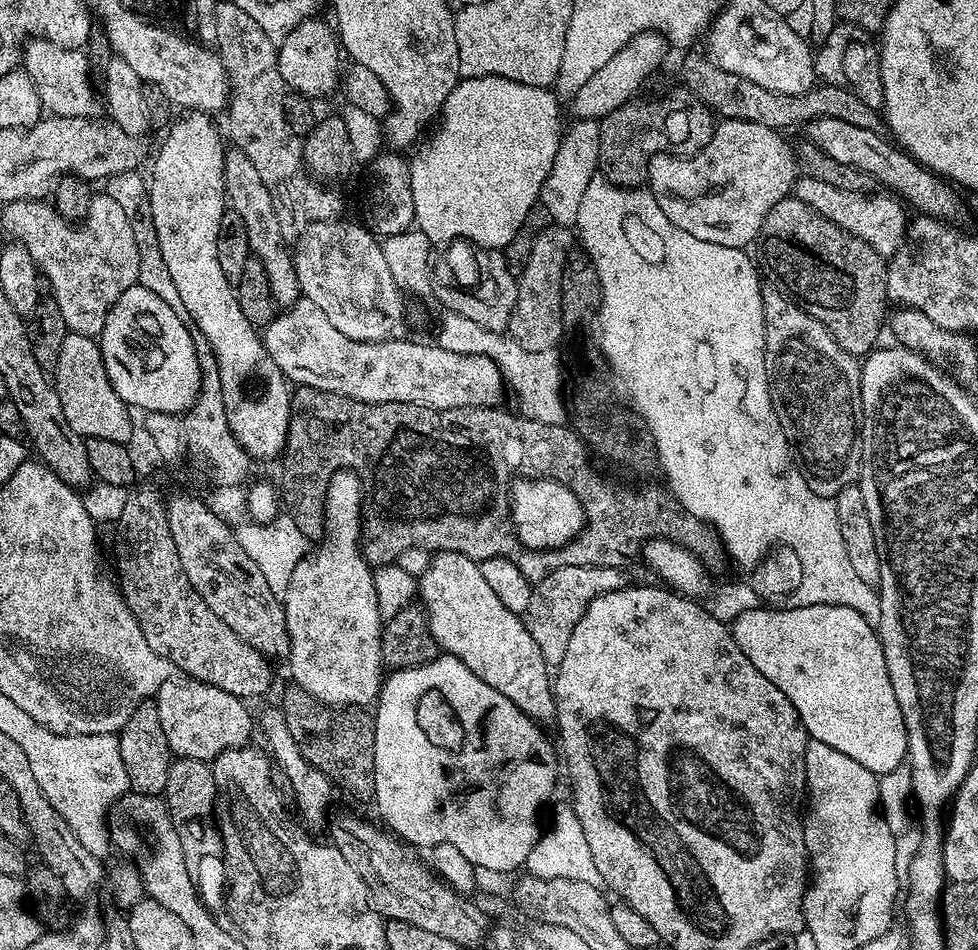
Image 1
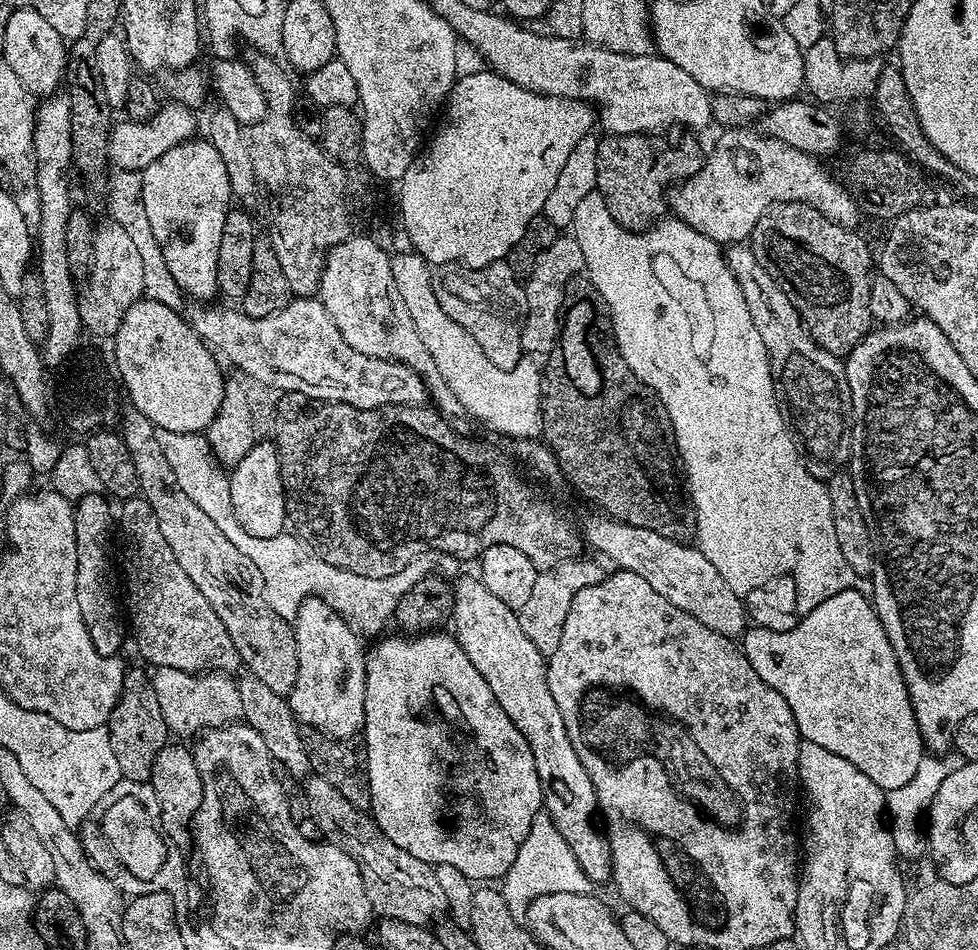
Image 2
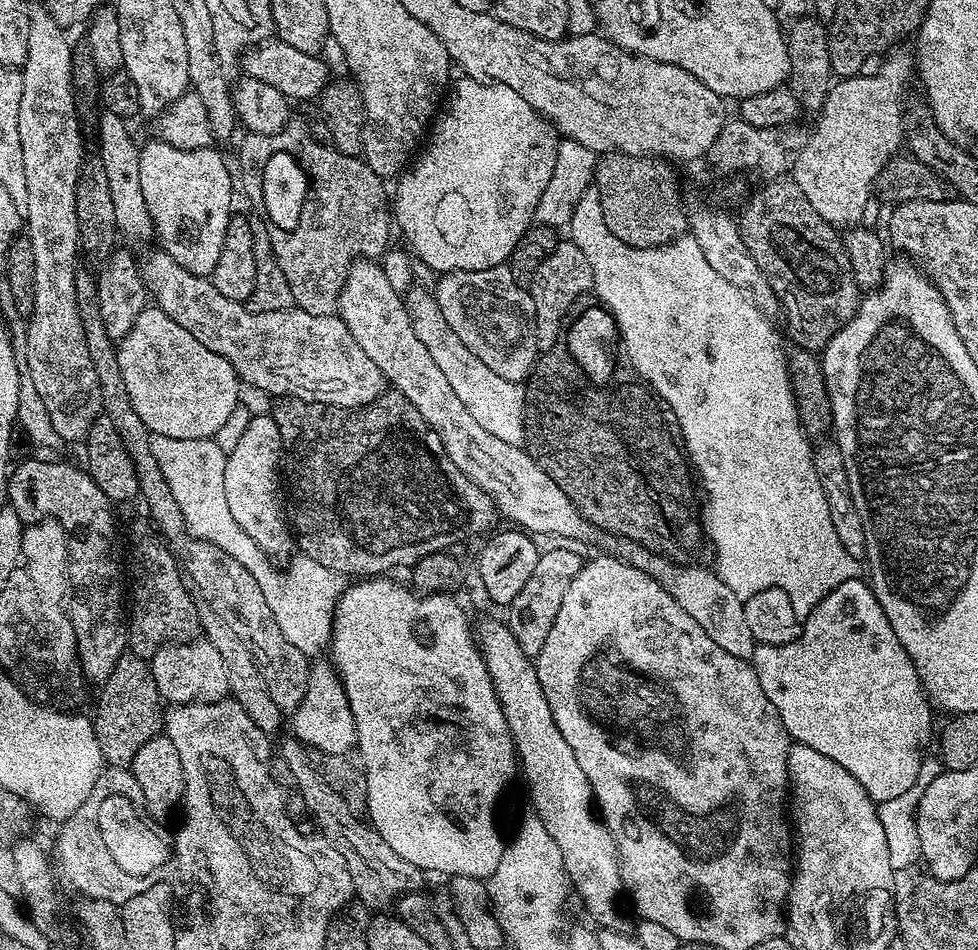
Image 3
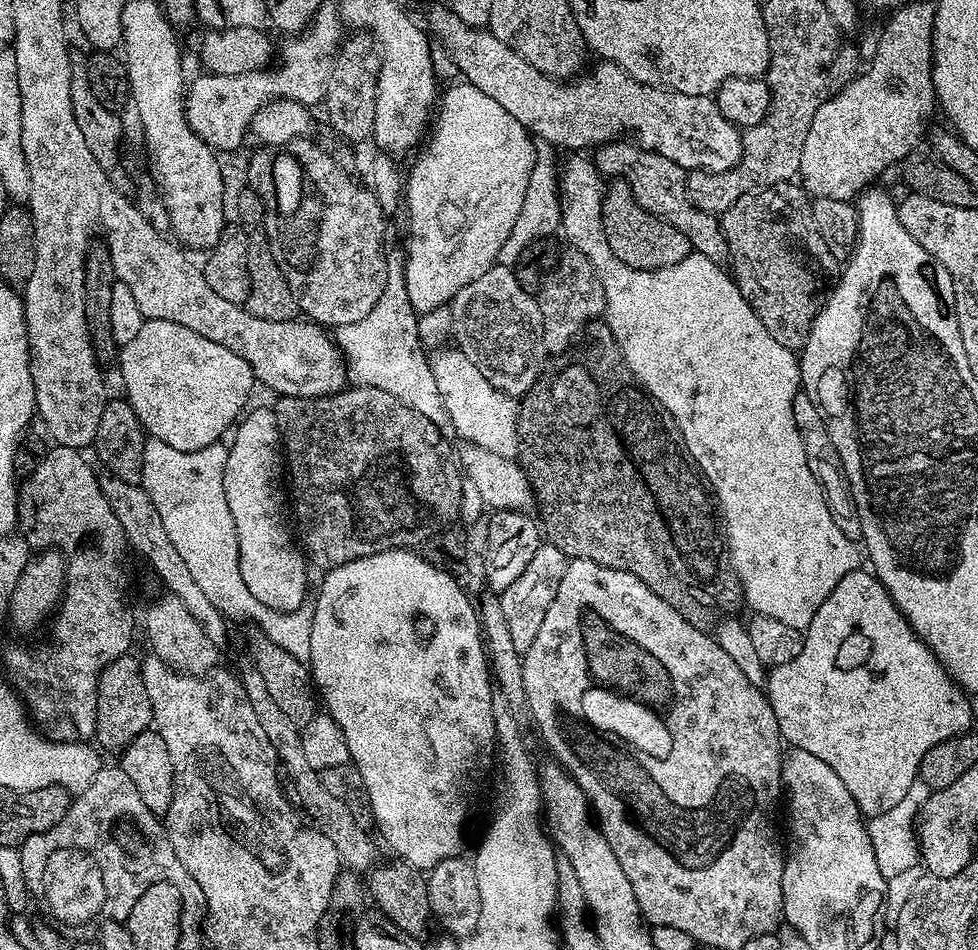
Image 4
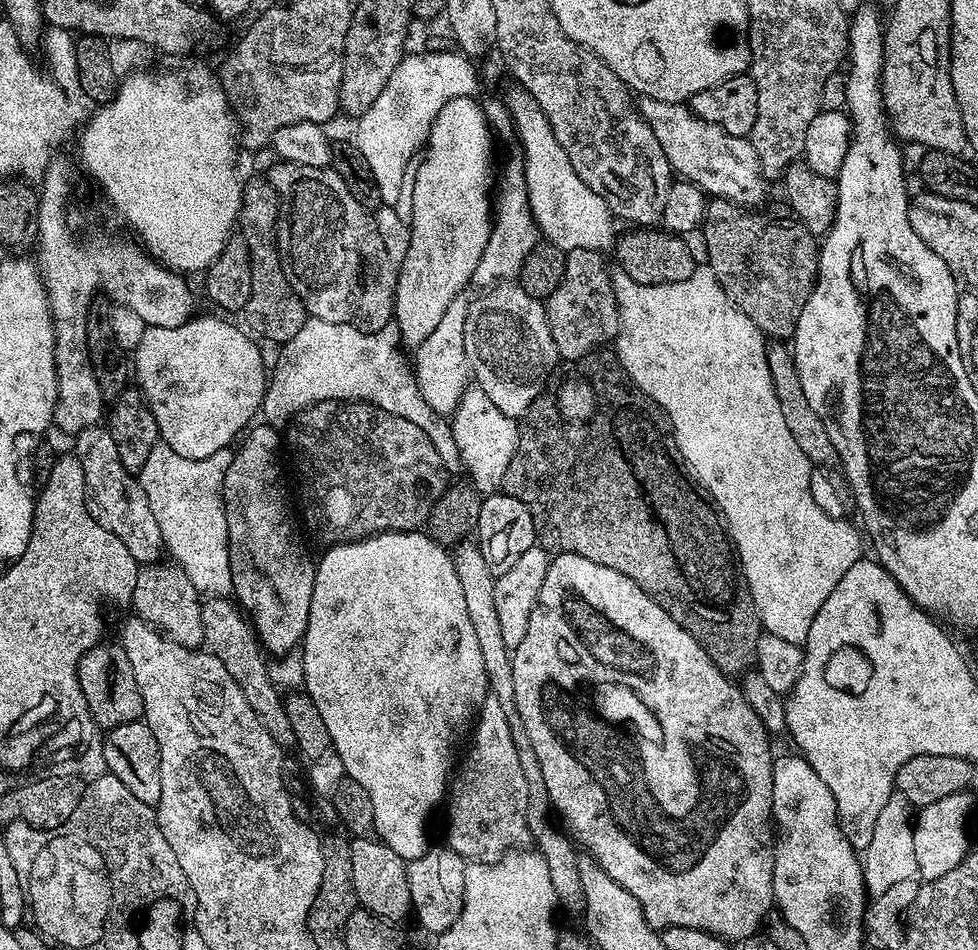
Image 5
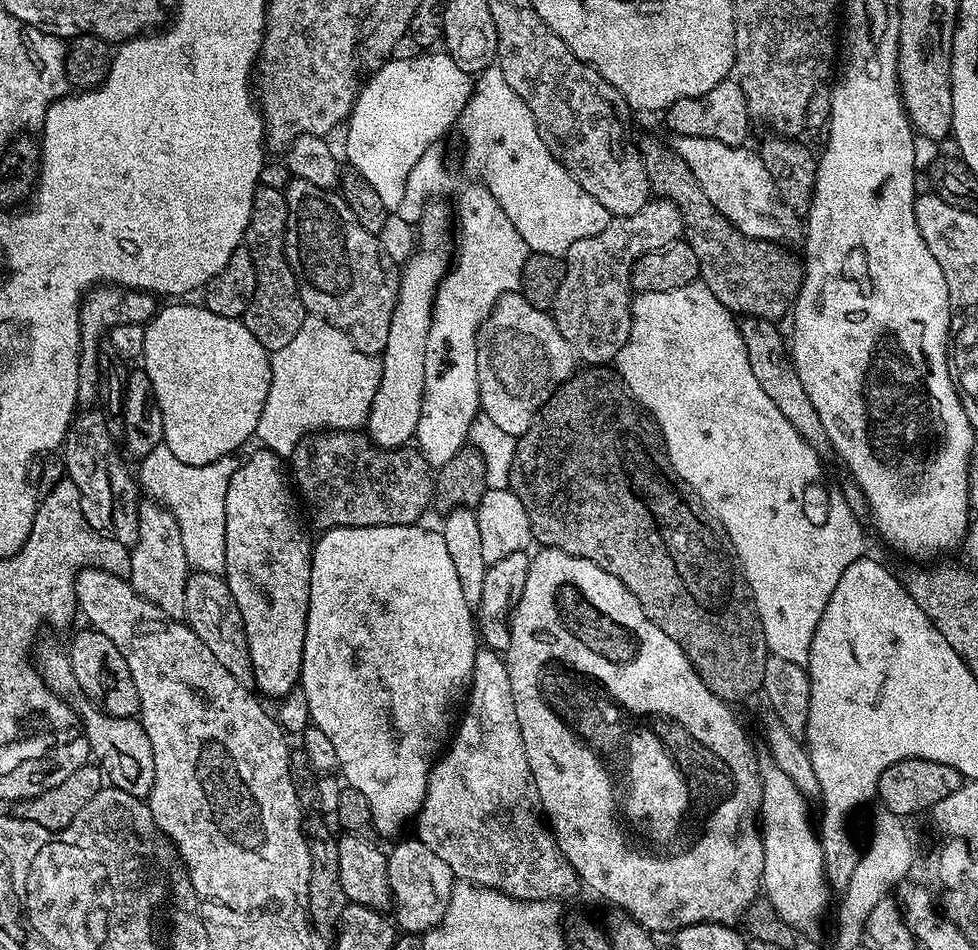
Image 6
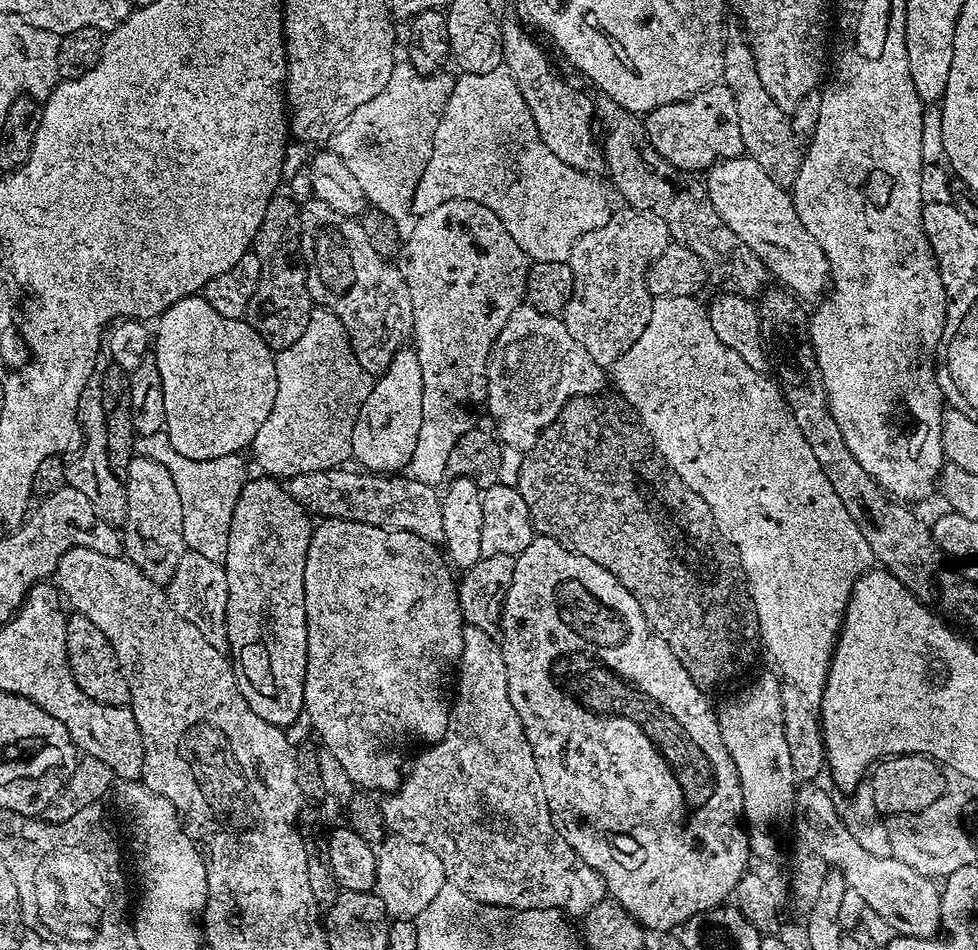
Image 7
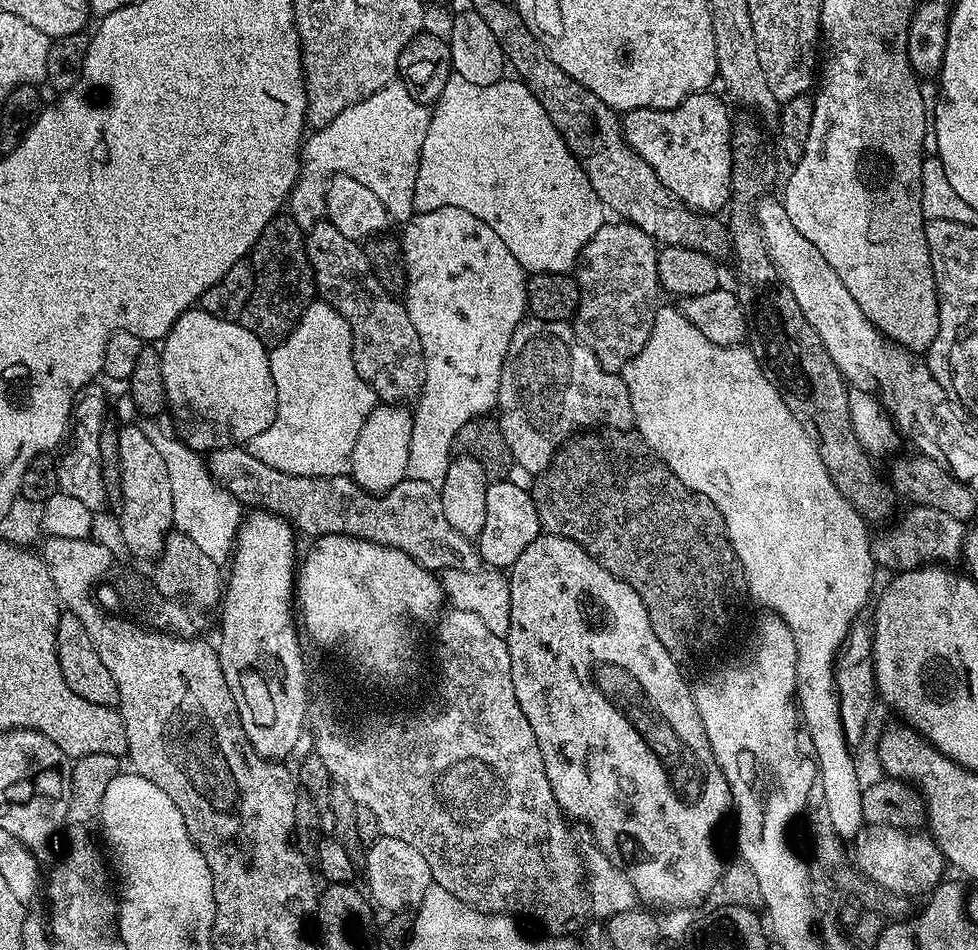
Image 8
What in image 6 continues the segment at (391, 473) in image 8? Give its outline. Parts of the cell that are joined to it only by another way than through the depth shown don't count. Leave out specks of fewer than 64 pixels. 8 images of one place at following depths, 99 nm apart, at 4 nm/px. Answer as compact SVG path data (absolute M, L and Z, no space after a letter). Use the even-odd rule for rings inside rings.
M432 202L425 207L418 225L418 247L403 265L400 274L398 302L394 306L394 318L390 318L390 334L380 362L380 385L374 394L374 402L368 411L366 435L377 448L403 448L415 437L418 418L422 414L422 394L426 382L426 338L432 321L432 303L444 275L450 271L450 212L442 205Z

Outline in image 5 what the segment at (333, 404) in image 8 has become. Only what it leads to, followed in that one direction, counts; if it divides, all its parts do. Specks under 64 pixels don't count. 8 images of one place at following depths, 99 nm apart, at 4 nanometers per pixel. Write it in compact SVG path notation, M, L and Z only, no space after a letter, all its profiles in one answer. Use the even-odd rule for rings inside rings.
M311 318L305 319L302 330L294 334L279 349L280 357L276 360L276 369L271 369L268 389L264 391L262 416L273 426L284 426L296 413L308 408L311 404L327 400L363 400L366 404L376 404L382 410L393 412L395 416L414 422L434 442L434 450L438 450L438 458L442 458L442 466L449 474L461 471L460 452L455 445L452 425L447 419L433 412L432 407L424 400L420 388L416 385L413 369L404 361L400 333L389 326L377 332L363 332L349 324L338 322L322 322Z

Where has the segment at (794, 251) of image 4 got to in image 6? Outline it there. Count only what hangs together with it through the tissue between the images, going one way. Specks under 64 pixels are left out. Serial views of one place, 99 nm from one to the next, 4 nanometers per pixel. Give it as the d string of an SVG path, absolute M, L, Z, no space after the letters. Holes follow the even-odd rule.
M650 134L644 139L646 153L646 174L657 197L673 200L680 206L684 219L683 239L694 250L700 267L700 280L718 298L718 302L733 314L741 317L757 316L763 320L780 322L791 313L796 303L800 287L804 281L805 267L799 259L791 256L787 247L772 244L768 240L755 240L743 236L712 205L710 198L690 174L690 166L667 143L656 140Z

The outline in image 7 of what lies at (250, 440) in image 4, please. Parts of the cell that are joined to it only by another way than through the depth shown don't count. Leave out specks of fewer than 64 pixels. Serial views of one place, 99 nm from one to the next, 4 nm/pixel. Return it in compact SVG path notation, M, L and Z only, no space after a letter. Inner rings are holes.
M257 475L257 480L245 479L242 494L238 494L238 502L234 502L234 518L230 518L230 542L226 546L226 558L223 568L229 583L229 605L226 606L226 624L229 630L228 649L236 667L236 681L238 690L242 690L242 698L266 722L275 724L278 728L287 729L289 724L304 712L304 683L306 682L306 662L308 661L308 647L306 646L306 594L304 593L304 579L306 578L306 550L310 550L313 521L309 513L295 498L290 495L287 487L279 479L269 478L267 475Z

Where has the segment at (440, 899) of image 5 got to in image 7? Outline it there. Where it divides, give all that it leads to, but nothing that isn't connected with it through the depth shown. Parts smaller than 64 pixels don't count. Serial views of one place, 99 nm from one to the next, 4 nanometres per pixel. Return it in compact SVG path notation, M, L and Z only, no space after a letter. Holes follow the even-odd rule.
M395 834L385 835L384 840L375 849L376 884L375 893L380 897L382 906L386 906L392 920L415 921L430 902L434 902L438 890L446 883L444 867L434 854L434 850L426 850L426 846L418 846L418 842L410 842L410 838L402 838Z

